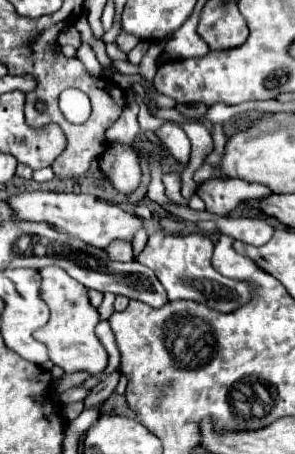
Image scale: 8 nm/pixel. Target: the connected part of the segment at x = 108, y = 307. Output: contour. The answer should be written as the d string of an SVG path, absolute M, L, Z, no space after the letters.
M106 292L104 294L104 302L98 306L98 314L100 314L100 320L108 320L108 316L114 312L114 294Z

